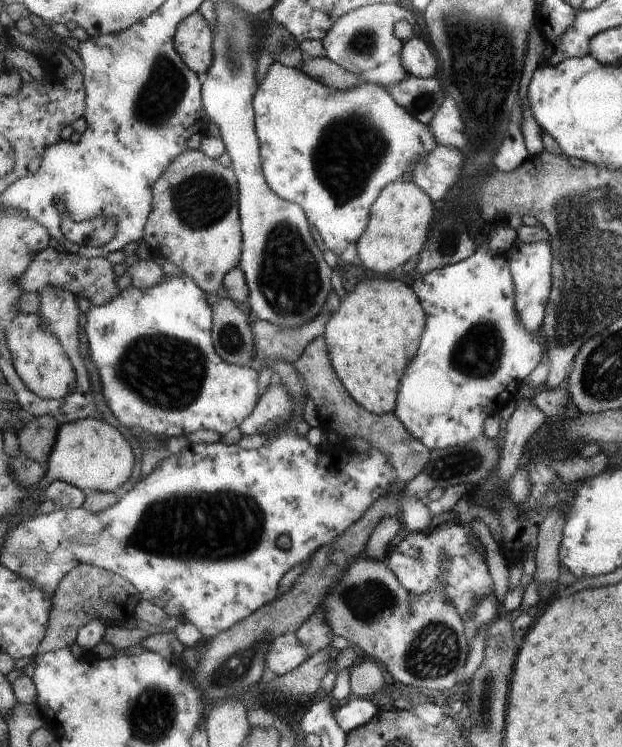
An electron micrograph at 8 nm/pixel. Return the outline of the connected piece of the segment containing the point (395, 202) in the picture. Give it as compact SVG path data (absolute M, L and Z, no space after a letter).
M395 182L388 185L371 212L366 234L358 241L358 254L362 265L377 274L391 274L423 253L430 231L434 226L435 206L430 196L414 182Z

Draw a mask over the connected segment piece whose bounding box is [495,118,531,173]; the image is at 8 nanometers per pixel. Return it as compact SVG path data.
M517 119L511 122L510 136L505 138L503 146L495 154L495 168L505 173L513 173L523 162L531 157L527 150L526 140L522 128L516 123Z

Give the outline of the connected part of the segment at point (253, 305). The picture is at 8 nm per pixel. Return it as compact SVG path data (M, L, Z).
M233 2L215 5L214 62L202 86L203 106L217 124L238 179L242 219L243 255L240 264L250 291L247 310L279 328L297 330L319 318L331 288L333 269L311 236L311 224L303 206L280 198L270 188L263 170L262 144L256 130L254 97L257 86L258 30Z

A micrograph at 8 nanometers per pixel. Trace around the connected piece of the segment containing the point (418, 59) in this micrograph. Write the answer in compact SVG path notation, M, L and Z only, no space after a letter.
M415 36L403 48L402 60L406 72L417 78L435 78L439 72L439 62L431 46Z

